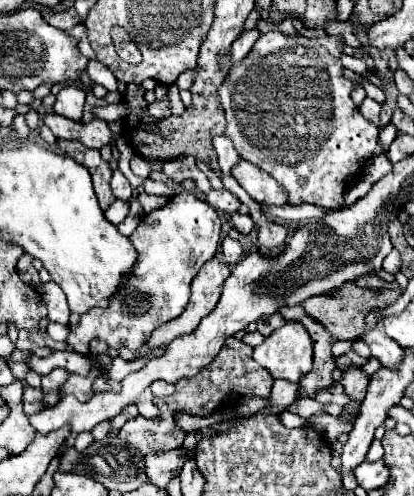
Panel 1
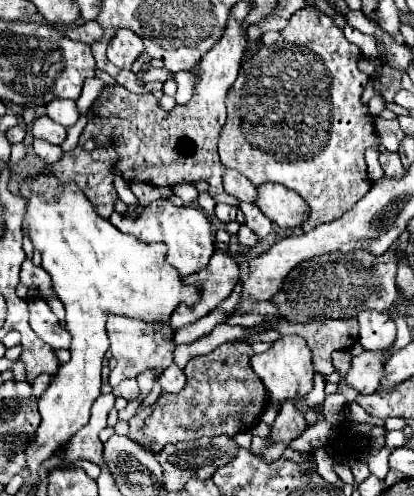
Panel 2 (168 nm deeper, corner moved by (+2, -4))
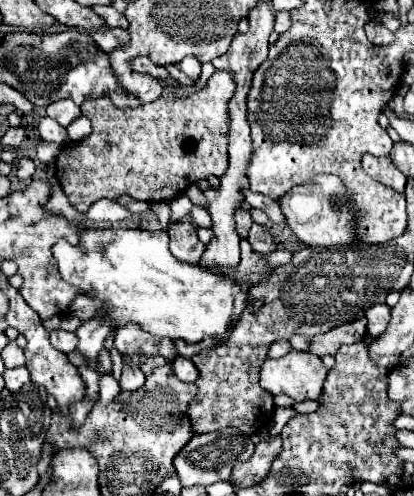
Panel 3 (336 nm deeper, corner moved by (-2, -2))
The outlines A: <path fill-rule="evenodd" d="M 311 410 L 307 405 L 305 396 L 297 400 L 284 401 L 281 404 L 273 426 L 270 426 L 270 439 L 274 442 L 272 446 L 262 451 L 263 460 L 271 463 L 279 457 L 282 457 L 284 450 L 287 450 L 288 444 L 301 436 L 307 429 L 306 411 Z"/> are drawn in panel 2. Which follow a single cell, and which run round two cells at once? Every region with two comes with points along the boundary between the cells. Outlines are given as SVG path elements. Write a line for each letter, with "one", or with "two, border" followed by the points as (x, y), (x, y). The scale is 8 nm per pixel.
A: one

